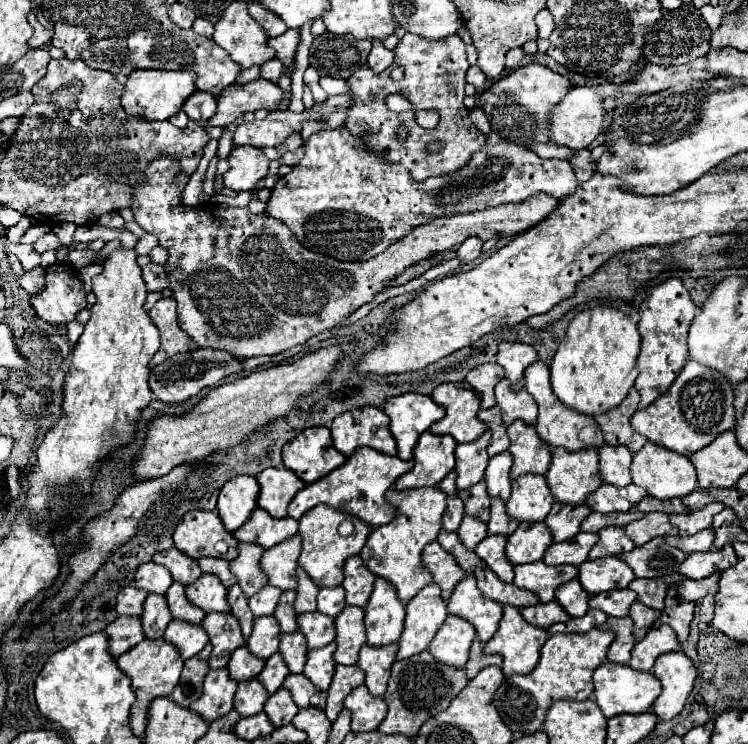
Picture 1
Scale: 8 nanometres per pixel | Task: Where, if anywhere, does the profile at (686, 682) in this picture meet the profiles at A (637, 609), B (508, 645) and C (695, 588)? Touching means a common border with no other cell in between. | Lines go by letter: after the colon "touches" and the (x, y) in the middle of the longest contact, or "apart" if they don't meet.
A: apart
B: apart
C: apart

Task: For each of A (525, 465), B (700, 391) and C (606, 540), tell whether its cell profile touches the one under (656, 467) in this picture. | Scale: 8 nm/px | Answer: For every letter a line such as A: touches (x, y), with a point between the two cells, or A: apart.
A: apart
B: touches (667, 448)
C: apart

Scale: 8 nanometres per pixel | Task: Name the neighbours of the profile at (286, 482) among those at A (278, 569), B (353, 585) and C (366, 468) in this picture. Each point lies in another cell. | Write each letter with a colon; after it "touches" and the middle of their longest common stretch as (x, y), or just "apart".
A: apart
B: apart
C: touches (293, 498)

